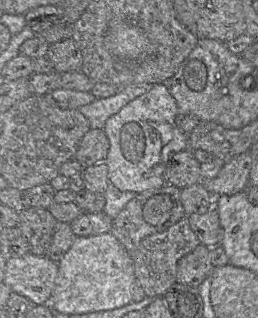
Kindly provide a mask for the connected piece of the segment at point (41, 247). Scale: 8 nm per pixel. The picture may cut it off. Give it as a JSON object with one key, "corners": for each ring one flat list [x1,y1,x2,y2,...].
{"corners":[[29,207,18,213,18,229,26,238,30,252,46,256,58,221,48,209]]}

